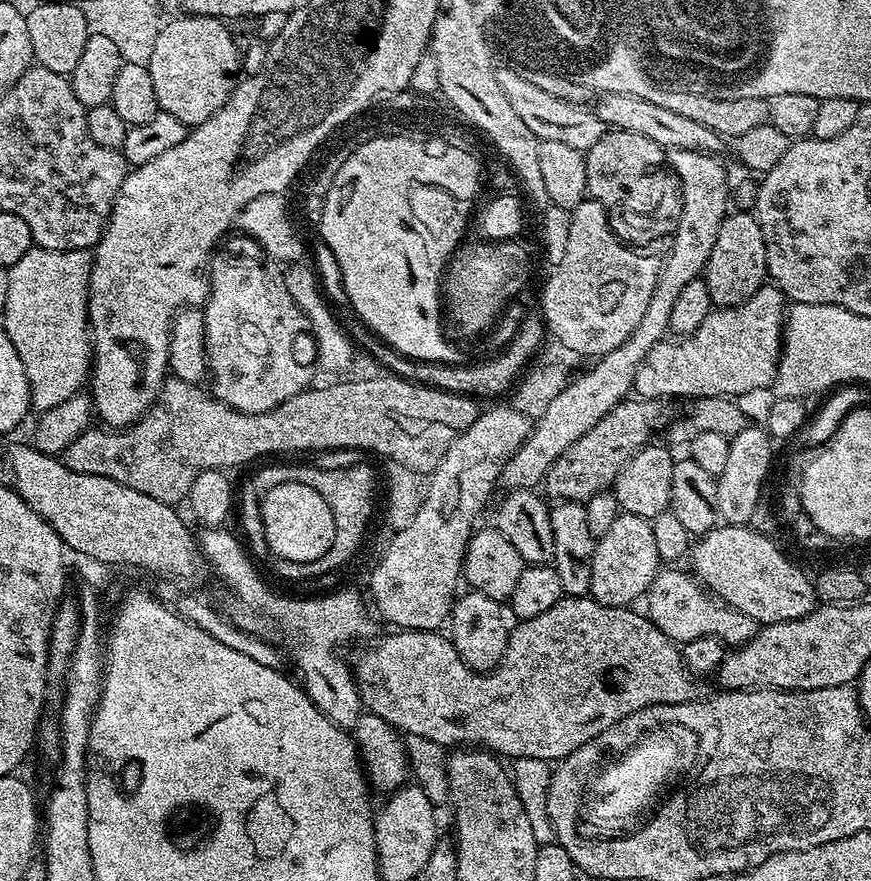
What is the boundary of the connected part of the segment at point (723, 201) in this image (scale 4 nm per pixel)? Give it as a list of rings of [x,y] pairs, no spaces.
[[[669,148],[667,153],[668,165],[680,176],[682,218],[678,222],[676,231],[670,237],[672,249],[669,250],[668,257],[666,255],[663,257],[658,282],[654,286],[654,294],[650,294],[650,303],[646,305],[646,314],[642,314],[638,326],[634,326],[634,334],[630,334],[630,338],[626,338],[626,342],[622,342],[622,346],[618,346],[618,350],[610,350],[610,354],[599,357],[593,363],[596,364],[593,368],[586,369],[581,376],[569,379],[563,390],[555,395],[550,404],[544,408],[544,412],[535,417],[532,432],[526,438],[526,442],[522,442],[522,446],[510,458],[510,462],[506,462],[506,466],[502,466],[499,482],[501,489],[535,489],[537,486],[543,485],[544,476],[550,470],[550,466],[554,466],[554,462],[558,462],[558,458],[562,454],[566,454],[566,450],[570,450],[570,446],[574,446],[574,442],[578,442],[578,438],[582,438],[582,434],[586,434],[586,430],[594,430],[594,426],[598,426],[598,422],[602,422],[602,418],[606,418],[606,414],[610,414],[610,410],[614,410],[614,406],[629,399],[636,382],[636,375],[646,358],[646,354],[650,354],[650,350],[654,350],[654,346],[669,335],[670,314],[674,310],[674,301],[678,299],[678,294],[689,282],[701,279],[704,267],[708,265],[710,250],[714,250],[718,230],[730,211],[728,172],[724,169],[723,162],[719,160],[720,156],[711,151]]]

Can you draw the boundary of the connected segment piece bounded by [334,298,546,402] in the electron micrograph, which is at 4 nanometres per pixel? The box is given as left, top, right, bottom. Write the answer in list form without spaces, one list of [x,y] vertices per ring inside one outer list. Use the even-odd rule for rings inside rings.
[[[340,298],[340,301],[334,304],[334,312],[353,345],[359,351],[361,348],[370,359],[377,360],[384,367],[381,369],[387,370],[393,376],[401,376],[403,380],[410,380],[413,384],[424,384],[428,388],[440,388],[443,392],[479,398],[481,401],[483,401],[482,399],[488,400],[484,402],[507,397],[517,387],[518,381],[524,376],[529,365],[537,359],[538,353],[546,343],[546,325],[543,315],[539,311],[528,310],[525,311],[520,325],[508,344],[494,354],[497,356],[492,356],[489,360],[480,360],[477,364],[469,364],[469,362],[460,364],[432,363],[428,360],[414,360],[411,356],[403,356],[399,350],[391,348],[353,310],[347,299]]]

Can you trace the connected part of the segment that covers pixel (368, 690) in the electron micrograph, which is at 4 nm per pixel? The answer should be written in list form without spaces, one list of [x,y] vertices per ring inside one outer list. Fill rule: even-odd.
[[[591,595],[564,596],[557,604],[550,606],[550,610],[546,610],[546,614],[538,614],[538,618],[521,620],[515,625],[517,628],[513,627],[509,631],[506,650],[490,672],[476,672],[470,666],[466,666],[466,662],[462,662],[451,639],[439,631],[392,630],[389,631],[392,632],[389,636],[378,637],[379,635],[377,635],[375,638],[369,639],[363,646],[357,647],[360,649],[357,650],[356,657],[351,657],[350,667],[356,677],[356,688],[360,692],[361,705],[378,718],[382,718],[401,734],[430,738],[430,742],[438,742],[445,750],[452,750],[457,746],[475,746],[477,749],[487,750],[500,758],[521,756],[522,758],[542,758],[549,762],[559,762],[565,760],[574,750],[578,750],[578,746],[598,738],[598,734],[602,734],[602,730],[614,726],[619,720],[638,710],[646,710],[650,706],[659,704],[686,704],[701,695],[700,688],[696,685],[697,677],[685,666],[681,649],[676,641],[671,640],[666,634],[662,634],[662,630],[658,630],[658,626],[654,626],[654,622],[649,620],[643,611],[635,612],[636,610],[632,606],[611,608],[593,600]]]

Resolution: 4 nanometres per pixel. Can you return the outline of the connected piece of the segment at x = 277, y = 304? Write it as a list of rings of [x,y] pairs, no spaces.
[[[221,254],[213,255],[210,265],[210,287],[208,289],[208,299],[202,305],[204,313],[204,349],[206,350],[206,358],[208,359],[208,376],[212,380],[212,388],[210,392],[215,399],[220,400],[226,406],[230,406],[239,412],[246,414],[262,414],[274,410],[274,406],[278,406],[282,402],[286,402],[290,398],[294,398],[300,392],[305,391],[309,387],[308,368],[304,364],[296,361],[296,352],[292,349],[292,343],[296,340],[296,335],[300,331],[305,331],[306,317],[301,308],[294,302],[294,298],[290,298],[290,290],[286,290],[286,282],[284,281],[284,273],[279,263],[273,262],[268,258],[259,258],[260,260],[227,260]]]

